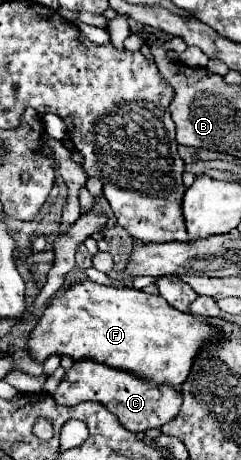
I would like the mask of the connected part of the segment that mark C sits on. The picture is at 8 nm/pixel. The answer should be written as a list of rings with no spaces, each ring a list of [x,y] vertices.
[[[77,361],[61,379],[59,387],[53,393],[57,405],[73,407],[83,401],[97,401],[105,405],[113,415],[117,415],[119,423],[133,433],[147,431],[151,427],[161,427],[173,419],[173,415],[181,409],[181,393],[171,391],[171,387],[151,387],[143,383],[143,379],[135,379],[127,375],[127,371],[115,371],[111,367],[103,367],[101,363]]]

